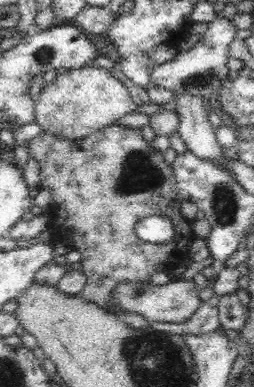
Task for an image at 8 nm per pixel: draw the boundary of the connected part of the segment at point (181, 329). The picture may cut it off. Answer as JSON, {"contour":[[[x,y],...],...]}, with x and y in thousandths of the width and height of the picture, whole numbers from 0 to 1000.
{"contour":[[[839,762],[787,786],[764,814],[728,835],[638,835],[602,829],[583,840],[598,855],[657,858],[724,868],[728,863],[799,866],[850,858],[870,840],[858,811],[858,775],[866,762]]]}

